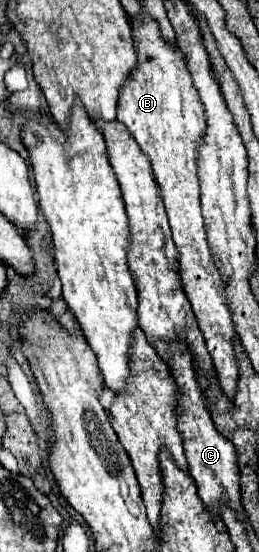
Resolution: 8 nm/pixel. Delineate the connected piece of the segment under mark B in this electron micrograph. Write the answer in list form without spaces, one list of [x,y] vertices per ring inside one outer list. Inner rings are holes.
[[[142,18],[142,26],[134,26],[134,46],[138,50],[138,74],[126,82],[118,100],[118,122],[126,126],[140,150],[152,164],[154,180],[162,192],[172,238],[178,248],[178,274],[184,294],[188,296],[196,314],[198,326],[204,334],[214,368],[218,370],[220,388],[226,398],[234,398],[238,392],[238,358],[236,342],[238,332],[232,322],[232,310],[226,298],[224,278],[214,262],[208,246],[204,216],[200,208],[200,180],[196,174],[198,148],[204,142],[206,116],[204,106],[190,82],[190,72],[180,52],[162,42],[158,26],[150,18]]]

